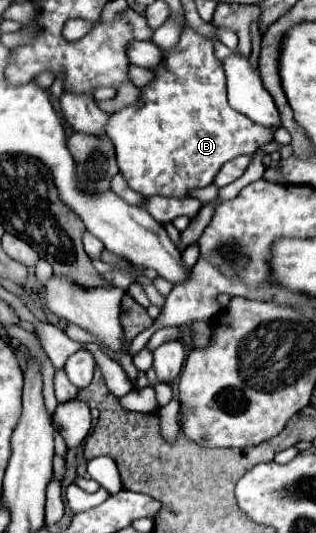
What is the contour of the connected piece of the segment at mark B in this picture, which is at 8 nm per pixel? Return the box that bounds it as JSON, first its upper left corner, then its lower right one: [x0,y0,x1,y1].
[107,24,273,198]

